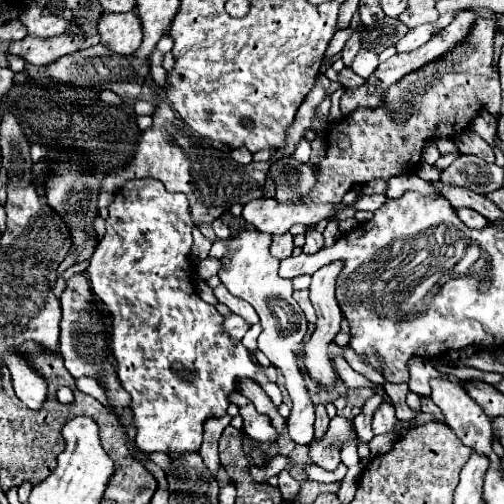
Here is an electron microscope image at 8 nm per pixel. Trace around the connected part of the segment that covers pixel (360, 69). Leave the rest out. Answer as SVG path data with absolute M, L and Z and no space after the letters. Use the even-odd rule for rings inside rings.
M362 49L360 53L358 53L358 57L354 59L354 65L352 65L352 71L356 73L356 75L360 75L360 77L370 77L372 73L374 73L374 69L378 67L378 55L376 53L372 53L372 51L366 51L366 49Z

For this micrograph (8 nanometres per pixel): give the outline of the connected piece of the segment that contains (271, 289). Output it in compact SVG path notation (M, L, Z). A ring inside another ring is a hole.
M242 231L238 237L234 237L228 253L222 257L218 277L232 295L242 297L256 309L262 325L258 349L280 371L284 387L292 399L292 411L288 417L290 437L300 445L308 445L314 439L314 403L306 389L306 373L298 365L298 351L290 349L290 337L300 329L302 309L292 297L292 281L278 275L278 259L270 255L270 235L262 231Z

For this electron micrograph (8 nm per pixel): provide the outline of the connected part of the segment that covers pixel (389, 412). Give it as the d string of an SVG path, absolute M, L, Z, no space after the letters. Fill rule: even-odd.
M384 401L373 416L373 433L374 435L379 435L392 432L394 431L394 425L396 425L395 408L388 401Z

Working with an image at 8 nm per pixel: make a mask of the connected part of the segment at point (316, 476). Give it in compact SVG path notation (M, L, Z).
M343 463L335 471L331 472L315 464L303 464L303 468L307 473L308 479L326 484L342 480L348 471L348 468Z

